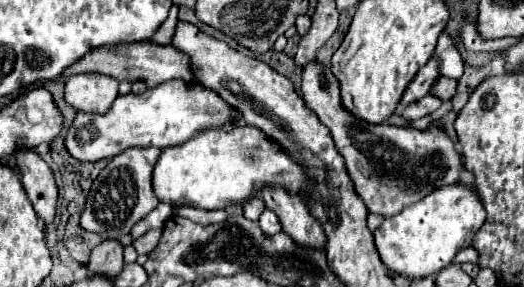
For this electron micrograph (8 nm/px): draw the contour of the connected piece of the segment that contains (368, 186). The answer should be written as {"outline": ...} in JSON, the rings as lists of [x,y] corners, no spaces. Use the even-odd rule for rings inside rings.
{"outline":[[[313,61],[303,69],[303,99],[305,105],[317,113],[323,125],[329,127],[339,153],[345,159],[349,177],[355,183],[355,191],[363,199],[369,213],[383,217],[397,215],[403,207],[413,205],[427,197],[433,189],[453,185],[459,181],[463,171],[461,155],[455,143],[439,127],[427,127],[419,131],[411,125],[391,127],[391,125],[365,125],[365,121],[353,121],[345,109],[341,109],[341,97],[337,81],[323,67]]]}

